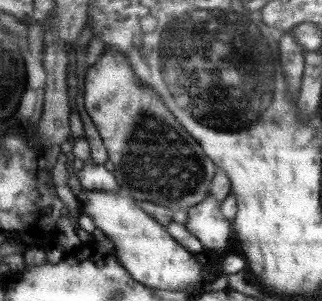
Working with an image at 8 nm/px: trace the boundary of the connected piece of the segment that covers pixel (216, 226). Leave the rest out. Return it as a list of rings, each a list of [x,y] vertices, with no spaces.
[[[210,195],[197,206],[187,208],[187,229],[203,244],[205,251],[227,249],[230,223],[221,214],[221,202]]]

